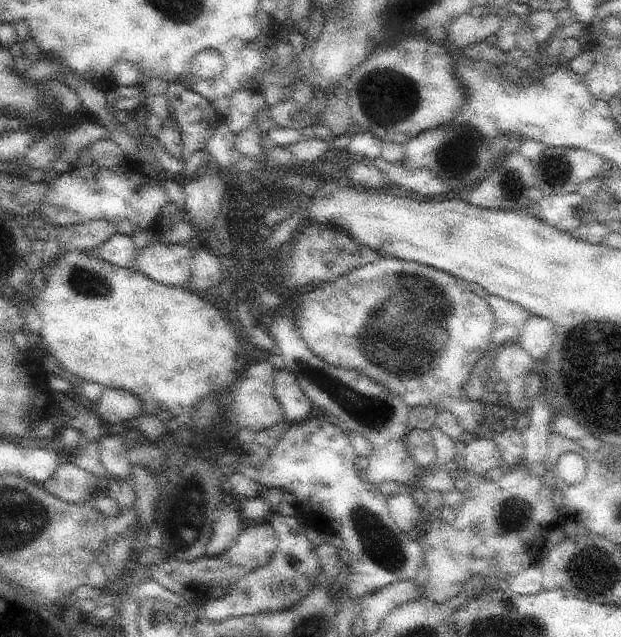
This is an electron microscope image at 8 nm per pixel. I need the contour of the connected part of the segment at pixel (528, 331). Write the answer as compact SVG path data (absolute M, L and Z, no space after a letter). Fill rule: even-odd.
M528 316L518 336L518 342L530 358L542 364L552 348L554 338L556 338L556 326L550 320L540 318L540 316Z

